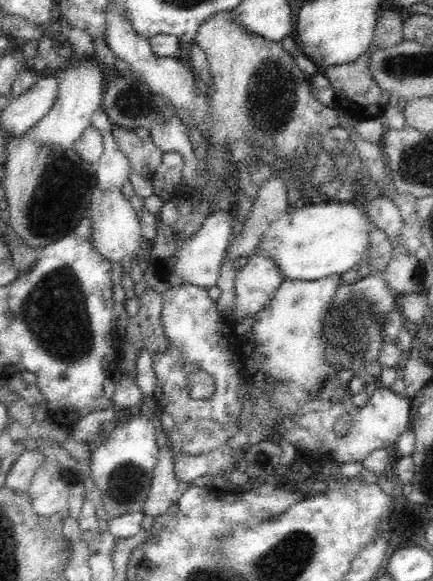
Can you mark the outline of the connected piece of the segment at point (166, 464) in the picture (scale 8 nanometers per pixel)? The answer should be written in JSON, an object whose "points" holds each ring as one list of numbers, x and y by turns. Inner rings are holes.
{"points":[[170,445,159,449,153,471,152,487,144,502,143,512,153,518,168,513,168,507,176,504,190,486,178,481,176,477]]}

